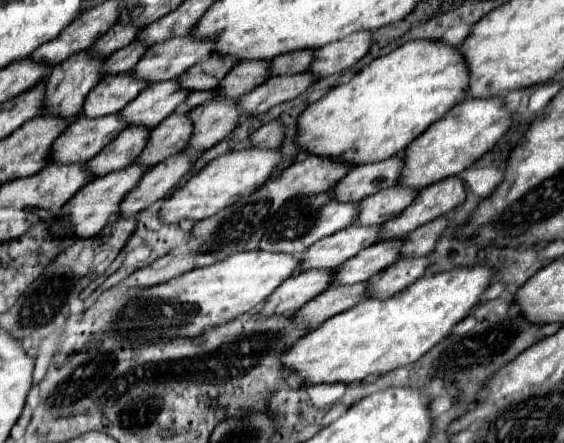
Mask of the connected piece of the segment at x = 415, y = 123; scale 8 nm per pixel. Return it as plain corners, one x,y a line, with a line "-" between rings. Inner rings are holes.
413,39
363,67
351,81
333,87
325,97
311,103
299,115
297,141
303,149
315,155
335,157
353,165
375,163
401,153
413,143
431,123
439,121
451,107
455,107
467,93
469,69
459,47
441,43
437,39

